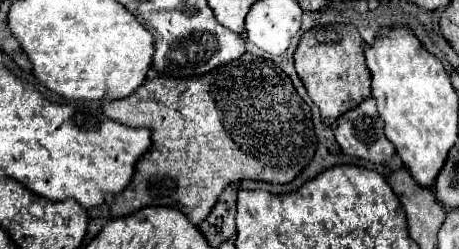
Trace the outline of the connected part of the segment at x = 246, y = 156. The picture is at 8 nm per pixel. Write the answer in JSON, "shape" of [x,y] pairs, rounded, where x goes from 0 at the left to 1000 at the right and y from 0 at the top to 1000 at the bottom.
{"shape":[[[534,213],[495,269],[473,269],[451,301],[416,317],[373,317],[342,301],[320,317],[290,382],[264,406],[229,406],[224,454],[281,510],[320,510],[329,526],[329,598],[298,663],[290,719],[242,815],[246,871],[272,871],[320,823],[359,823],[390,839],[420,904],[434,904],[468,823],[481,767],[525,719],[582,735],[630,735],[678,647],[686,614],[686,534],[678,438],[647,382],[634,317],[595,245]]]}

